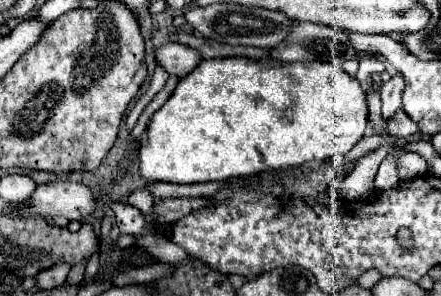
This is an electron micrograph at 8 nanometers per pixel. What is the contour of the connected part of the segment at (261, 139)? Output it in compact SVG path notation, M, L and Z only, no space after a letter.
M215 58L203 60L193 72L179 80L177 88L169 96L169 100L151 116L147 124L147 132L143 132L139 140L139 174L151 182L211 182L211 180L229 180L237 176L253 176L265 170L277 168L293 168L305 162L323 162L335 154L347 154L365 134L367 128L367 100L365 90L359 86L357 78L349 76L335 64L329 62L297 62L297 64L281 64L273 60L251 60L251 58Z

